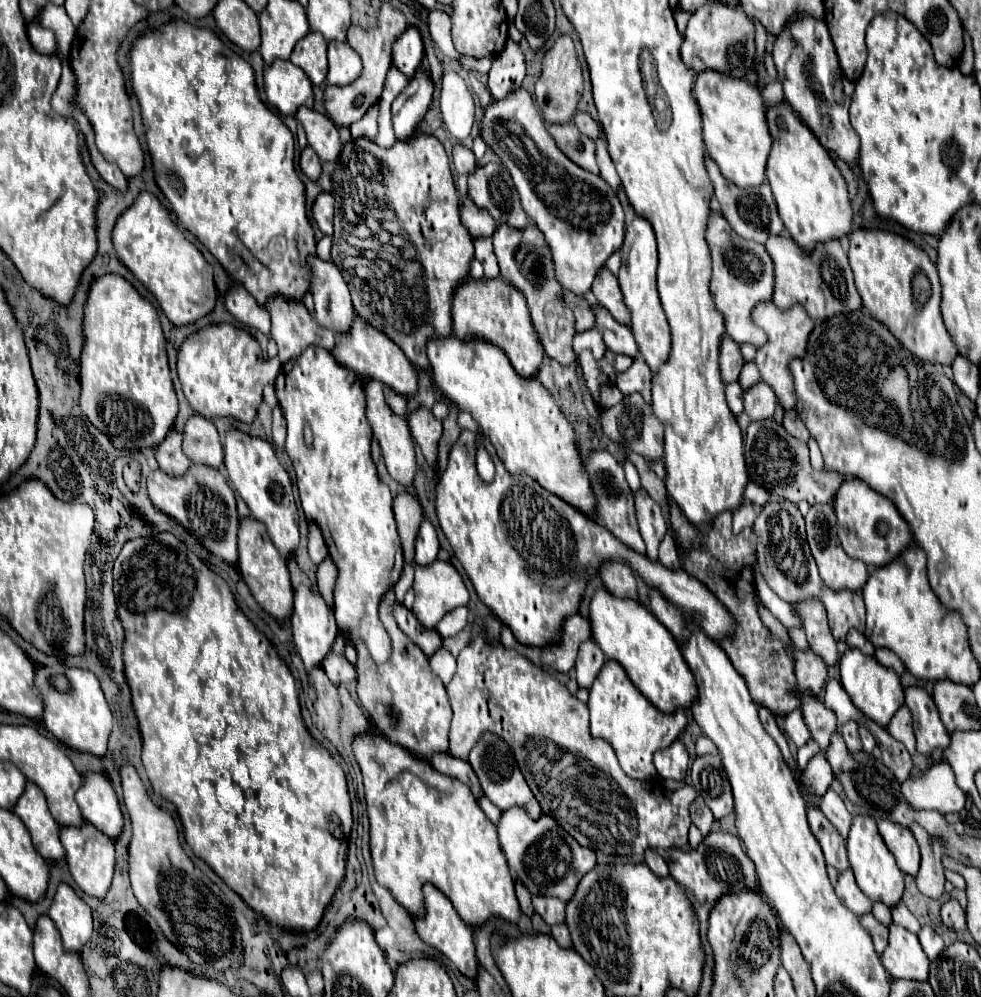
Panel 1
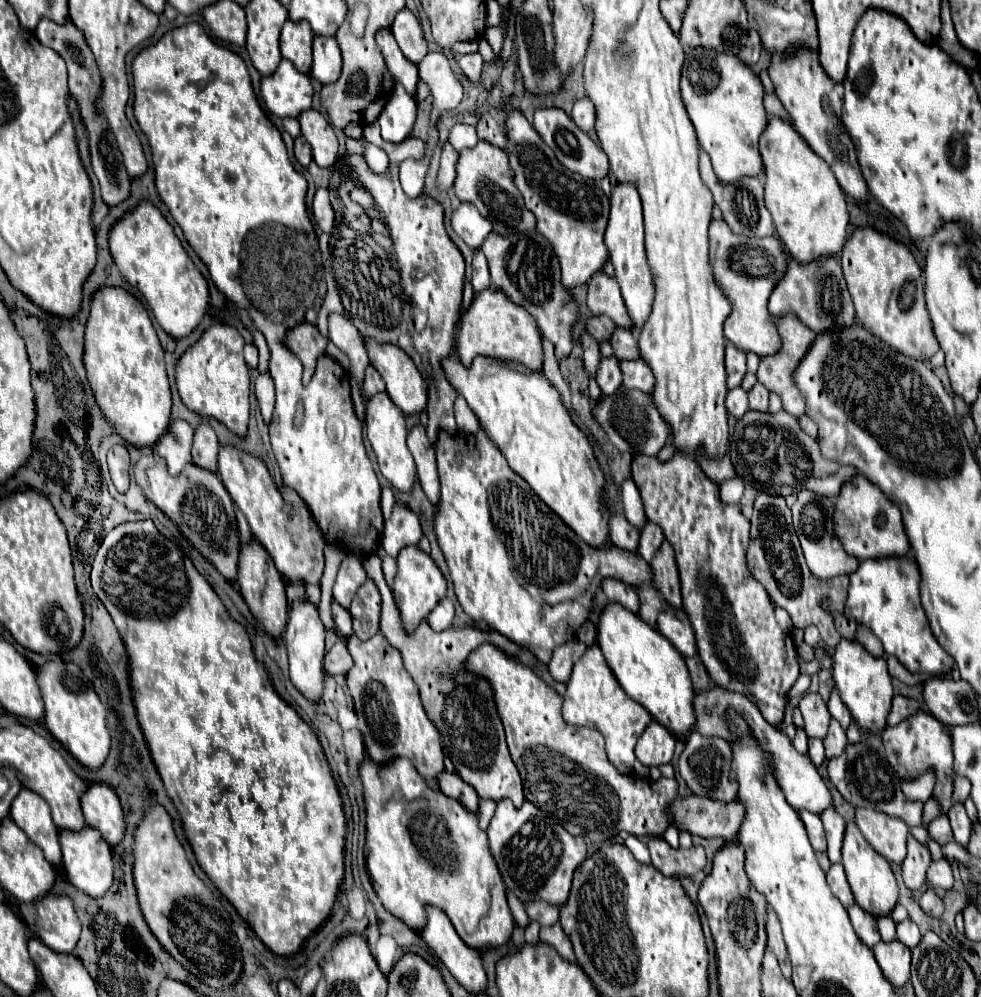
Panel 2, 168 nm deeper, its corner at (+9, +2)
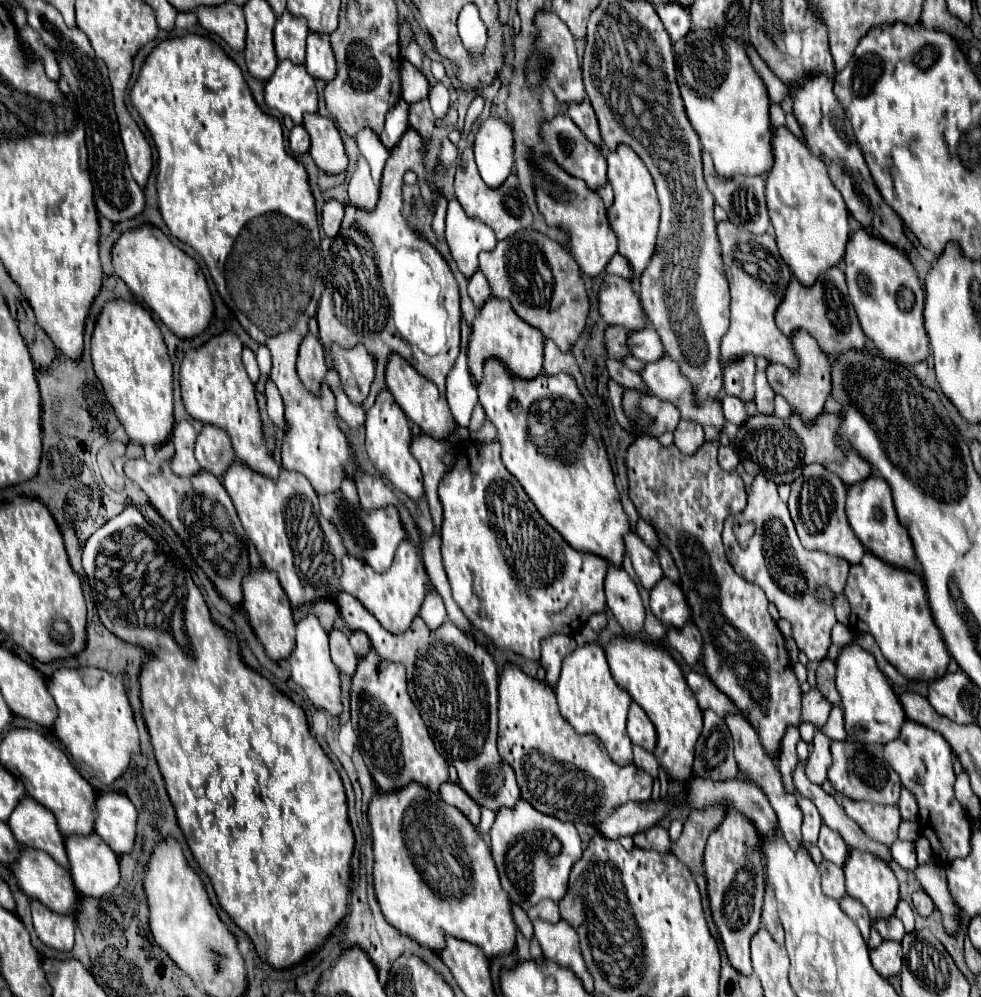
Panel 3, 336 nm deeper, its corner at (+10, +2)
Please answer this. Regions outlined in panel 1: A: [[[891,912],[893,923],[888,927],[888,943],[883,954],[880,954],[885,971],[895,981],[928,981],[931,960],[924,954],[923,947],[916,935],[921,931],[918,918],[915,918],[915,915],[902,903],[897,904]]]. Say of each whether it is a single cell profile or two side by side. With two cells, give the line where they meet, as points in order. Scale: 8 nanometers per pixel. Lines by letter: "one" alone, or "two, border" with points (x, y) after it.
A: two, border (893, 923), (902, 925), (915, 934)

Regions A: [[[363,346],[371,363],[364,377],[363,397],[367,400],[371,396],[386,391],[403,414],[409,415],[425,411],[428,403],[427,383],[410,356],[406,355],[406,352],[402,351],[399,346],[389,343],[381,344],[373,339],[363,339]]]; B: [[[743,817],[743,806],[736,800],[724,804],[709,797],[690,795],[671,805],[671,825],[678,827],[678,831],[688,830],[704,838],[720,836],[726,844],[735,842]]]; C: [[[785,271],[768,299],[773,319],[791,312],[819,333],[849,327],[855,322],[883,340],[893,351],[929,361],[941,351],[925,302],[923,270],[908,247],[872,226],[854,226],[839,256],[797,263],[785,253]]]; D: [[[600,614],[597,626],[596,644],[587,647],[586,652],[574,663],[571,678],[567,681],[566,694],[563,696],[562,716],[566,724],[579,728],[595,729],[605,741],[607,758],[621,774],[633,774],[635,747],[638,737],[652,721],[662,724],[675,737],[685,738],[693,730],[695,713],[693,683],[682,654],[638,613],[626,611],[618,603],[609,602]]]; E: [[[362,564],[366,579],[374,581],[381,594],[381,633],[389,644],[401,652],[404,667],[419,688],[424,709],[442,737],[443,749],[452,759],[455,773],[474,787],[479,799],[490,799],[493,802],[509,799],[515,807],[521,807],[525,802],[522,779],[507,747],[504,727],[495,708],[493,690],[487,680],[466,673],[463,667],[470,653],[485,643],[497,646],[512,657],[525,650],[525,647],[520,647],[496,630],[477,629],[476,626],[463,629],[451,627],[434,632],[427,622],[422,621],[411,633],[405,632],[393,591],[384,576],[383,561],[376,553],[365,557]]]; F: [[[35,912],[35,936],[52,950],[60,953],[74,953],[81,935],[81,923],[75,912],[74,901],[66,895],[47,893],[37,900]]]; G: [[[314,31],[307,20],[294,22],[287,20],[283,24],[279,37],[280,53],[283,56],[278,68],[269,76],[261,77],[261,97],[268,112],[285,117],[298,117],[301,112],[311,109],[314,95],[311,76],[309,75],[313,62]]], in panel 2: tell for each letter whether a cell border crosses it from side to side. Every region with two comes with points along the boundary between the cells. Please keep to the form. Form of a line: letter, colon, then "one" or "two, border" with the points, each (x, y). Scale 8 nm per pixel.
A: two, border (371, 364), (383, 380), (386, 390)
B: one
C: two, border (838, 256), (847, 292), (854, 307), (856, 321)
D: two, border (595, 644), (599, 647), (605, 662), (619, 685), (649, 713), (653, 720)
E: one
F: one
G: two, border (283, 59), (288, 59), (302, 73), (308, 75)

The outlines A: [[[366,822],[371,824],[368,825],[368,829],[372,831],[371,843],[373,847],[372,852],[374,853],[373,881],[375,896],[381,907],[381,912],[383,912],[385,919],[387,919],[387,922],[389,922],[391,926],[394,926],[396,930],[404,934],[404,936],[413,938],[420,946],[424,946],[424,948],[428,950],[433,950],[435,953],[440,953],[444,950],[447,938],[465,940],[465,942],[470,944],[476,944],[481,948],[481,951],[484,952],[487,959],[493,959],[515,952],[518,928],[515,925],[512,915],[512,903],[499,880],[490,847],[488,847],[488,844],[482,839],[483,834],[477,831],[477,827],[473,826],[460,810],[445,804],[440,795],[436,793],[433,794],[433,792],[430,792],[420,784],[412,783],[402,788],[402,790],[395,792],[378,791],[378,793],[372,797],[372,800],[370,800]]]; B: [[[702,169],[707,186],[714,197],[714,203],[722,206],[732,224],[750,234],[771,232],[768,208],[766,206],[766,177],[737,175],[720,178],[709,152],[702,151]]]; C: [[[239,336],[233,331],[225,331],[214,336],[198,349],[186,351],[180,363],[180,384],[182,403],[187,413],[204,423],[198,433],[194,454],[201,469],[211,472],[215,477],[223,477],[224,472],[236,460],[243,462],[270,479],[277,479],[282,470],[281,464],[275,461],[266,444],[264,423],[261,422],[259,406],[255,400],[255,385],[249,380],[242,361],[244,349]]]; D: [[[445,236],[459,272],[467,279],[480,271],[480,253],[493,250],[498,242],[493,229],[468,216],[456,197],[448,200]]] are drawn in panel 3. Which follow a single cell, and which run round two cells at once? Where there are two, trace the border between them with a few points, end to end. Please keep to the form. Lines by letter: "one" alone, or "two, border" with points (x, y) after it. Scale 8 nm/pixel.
A: one
B: one
C: two, border (204, 424), (212, 423), (226, 431), (230, 440), (230, 446), (237, 459)
D: one

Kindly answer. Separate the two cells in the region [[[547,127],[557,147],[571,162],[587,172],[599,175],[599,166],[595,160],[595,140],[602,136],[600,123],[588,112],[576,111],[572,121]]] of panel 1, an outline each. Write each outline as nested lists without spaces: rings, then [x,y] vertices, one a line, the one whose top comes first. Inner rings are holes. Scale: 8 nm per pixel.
[[[576,111],[572,123],[575,124],[581,133],[589,136],[589,138],[596,140],[601,138],[601,127],[600,123],[596,122],[588,112]]]
[[[572,121],[560,122],[547,127],[557,147],[571,162],[587,172],[599,175],[599,166],[595,160],[595,140],[581,133]]]

